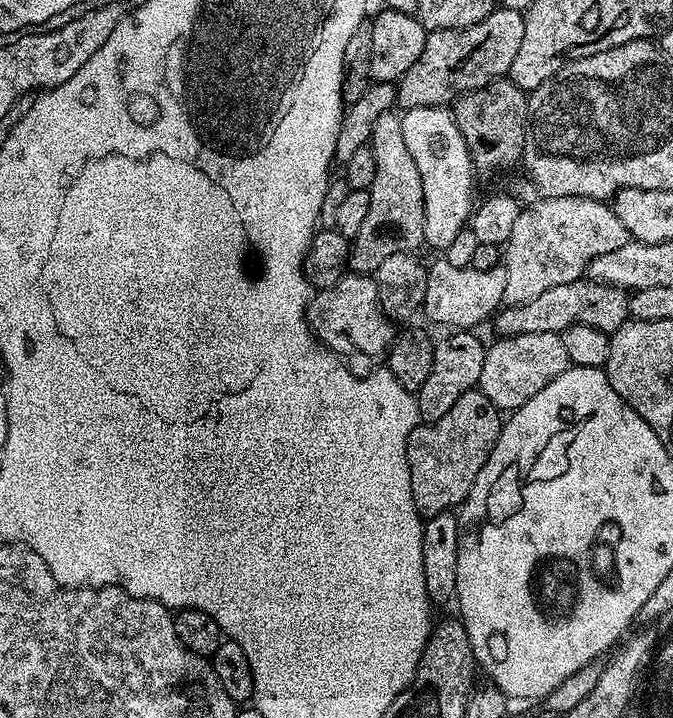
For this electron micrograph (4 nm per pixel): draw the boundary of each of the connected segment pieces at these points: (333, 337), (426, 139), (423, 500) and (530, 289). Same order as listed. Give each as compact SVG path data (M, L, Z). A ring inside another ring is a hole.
M346 274L334 286L319 289L309 299L306 315L312 335L335 352L354 375L375 373L387 361L394 339L394 324L382 310L371 275Z
M447 107L409 108L400 116L400 121L402 138L414 157L418 174L422 174L424 244L443 250L450 246L450 242L454 242L454 237L469 223L474 211L472 187L477 177L474 175L470 152L466 150L462 130L458 130L456 119Z
M479 390L462 394L462 398L458 398L458 402L450 406L450 411L438 418L438 422L421 422L416 425L406 446L406 462L410 466L410 490L414 506L420 511L421 517L437 516L449 510L459 509L474 486L474 478L478 478L478 470L486 466L490 450L494 450L500 437L501 427L501 409L496 408L494 402L490 402L490 398L486 398L486 394Z
M581 196L536 198L529 208L521 207L514 231L502 248L506 274L504 304L525 304L553 286L566 286L566 282L581 279L590 262L602 254L610 254L610 250L618 250L618 246L626 246L629 239L622 218L601 200Z

